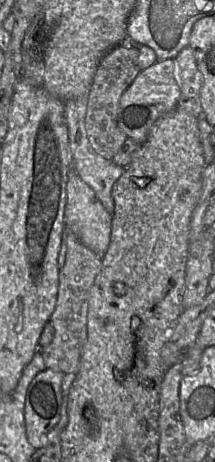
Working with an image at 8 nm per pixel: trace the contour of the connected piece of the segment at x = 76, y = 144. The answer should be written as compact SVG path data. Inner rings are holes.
M86 93L65 102L65 119L68 126L69 148L72 155L71 168L93 189L106 211L113 214L112 187L123 174L125 168L103 158L92 148L85 127L88 98L89 93Z

